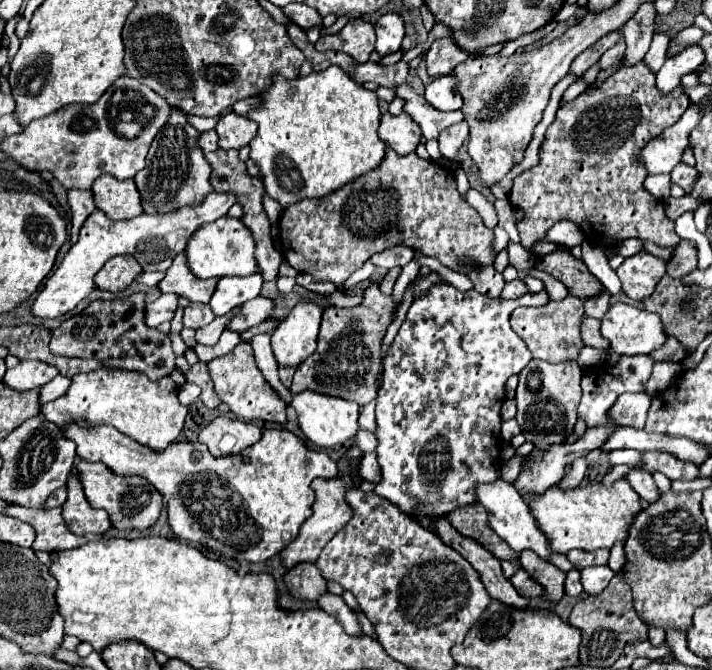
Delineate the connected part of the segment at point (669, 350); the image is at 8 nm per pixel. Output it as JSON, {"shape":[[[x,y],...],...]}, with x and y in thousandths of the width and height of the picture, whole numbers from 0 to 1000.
{"shape":[[[937,504],[937,510],[926,519],[926,522],[920,522],[920,528],[914,528],[914,534],[920,537],[920,540],[926,540],[926,537],[942,537],[942,540],[956,540],[962,531],[968,531],[968,522],[962,522],[948,504]]]}

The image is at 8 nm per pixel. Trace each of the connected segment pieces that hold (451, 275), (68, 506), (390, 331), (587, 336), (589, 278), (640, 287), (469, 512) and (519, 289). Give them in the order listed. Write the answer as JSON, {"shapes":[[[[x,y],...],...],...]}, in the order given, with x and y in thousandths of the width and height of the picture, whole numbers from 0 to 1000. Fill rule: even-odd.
{"shapes":[[[[586,376],[586,379],[583,379],[583,388],[588,388],[588,394],[591,394],[591,397],[594,397],[594,394],[600,394],[607,404],[614,406],[625,419],[635,424],[643,433],[654,436],[664,431],[664,422],[657,412],[628,400],[619,394],[619,391],[614,391],[611,385],[591,382],[591,379]]],[[[108,710],[97,713],[94,734],[97,740],[88,752],[88,770],[103,797],[150,797],[156,791],[153,767],[147,761],[133,761],[125,755]]],[[[574,425],[569,433],[566,451],[560,457],[558,469],[551,482],[546,485],[537,509],[537,539],[534,546],[535,548],[534,561],[531,567],[532,575],[535,573],[535,558],[539,546],[539,533],[542,531],[549,512],[552,510],[555,501],[558,500],[566,478],[569,478],[570,469],[573,466],[574,458],[579,454],[579,449],[580,449],[580,434],[579,434],[579,427]]],[[[824,475],[819,478],[819,510],[830,519],[841,519],[841,522],[855,522],[855,510],[844,501],[844,481]]],[[[785,370],[785,373],[757,385],[751,397],[754,397],[754,403],[763,403],[763,406],[779,412],[782,418],[788,418],[796,427],[799,439],[810,442],[816,448],[833,445],[847,436],[847,424],[833,409],[827,409],[819,388],[805,385],[796,370]]],[[[897,376],[881,385],[864,406],[875,424],[875,436],[889,448],[903,451],[934,412],[934,388]]],[[[676,752],[656,755],[653,761],[639,761],[631,773],[633,785],[653,803],[670,806],[676,815],[681,815],[695,833],[701,836],[726,836],[729,827],[723,827],[712,809],[706,809],[687,785],[687,767],[684,758]]],[[[721,418],[721,421],[709,424],[709,430],[704,433],[704,442],[701,445],[706,445],[706,448],[723,448],[723,445],[729,445],[735,439],[740,439],[737,424],[732,418]]]]}

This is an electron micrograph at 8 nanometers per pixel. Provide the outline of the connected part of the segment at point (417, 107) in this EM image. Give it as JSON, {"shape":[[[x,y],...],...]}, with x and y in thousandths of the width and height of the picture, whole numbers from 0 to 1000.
{"shape":[[[560,125],[555,131],[555,143],[569,152],[566,167],[572,167],[591,188],[594,203],[600,209],[614,206],[622,191],[628,191],[628,188],[642,185],[642,182],[650,179],[650,167],[647,164],[642,164],[642,167],[617,167],[605,155],[600,155],[594,143],[583,140],[574,131],[574,125]]]}

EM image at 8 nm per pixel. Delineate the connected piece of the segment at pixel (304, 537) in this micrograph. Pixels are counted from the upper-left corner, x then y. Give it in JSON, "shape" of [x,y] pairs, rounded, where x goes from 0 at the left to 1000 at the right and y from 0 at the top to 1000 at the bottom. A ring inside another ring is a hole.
{"shape":[[[493,666],[485,681],[473,690],[476,693],[476,713],[468,713],[468,716],[456,716],[456,713],[445,713],[440,719],[440,731],[445,737],[445,746],[442,746],[442,755],[440,755],[440,767],[437,773],[423,785],[420,791],[420,800],[414,803],[414,809],[409,809],[409,815],[400,815],[395,821],[395,842],[409,851],[412,845],[417,845],[420,839],[442,839],[454,821],[454,815],[473,797],[476,788],[482,788],[493,773],[496,761],[493,755],[485,749],[485,737],[487,731],[496,731],[496,719],[493,719],[493,710],[490,710],[490,699],[487,699],[487,687],[490,684],[501,684],[504,687],[504,672],[501,666]],[[499,678],[499,681],[493,681]]]}

